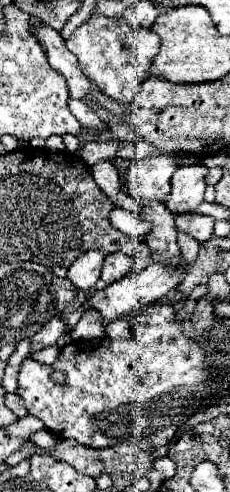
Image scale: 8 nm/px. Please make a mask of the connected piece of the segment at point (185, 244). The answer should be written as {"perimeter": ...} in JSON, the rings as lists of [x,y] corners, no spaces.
{"perimeter":[[[178,234],[178,246],[180,246],[184,262],[194,266],[196,258],[198,258],[198,252],[200,252],[200,244],[196,240],[192,240],[190,236],[186,236],[186,234]]]}

